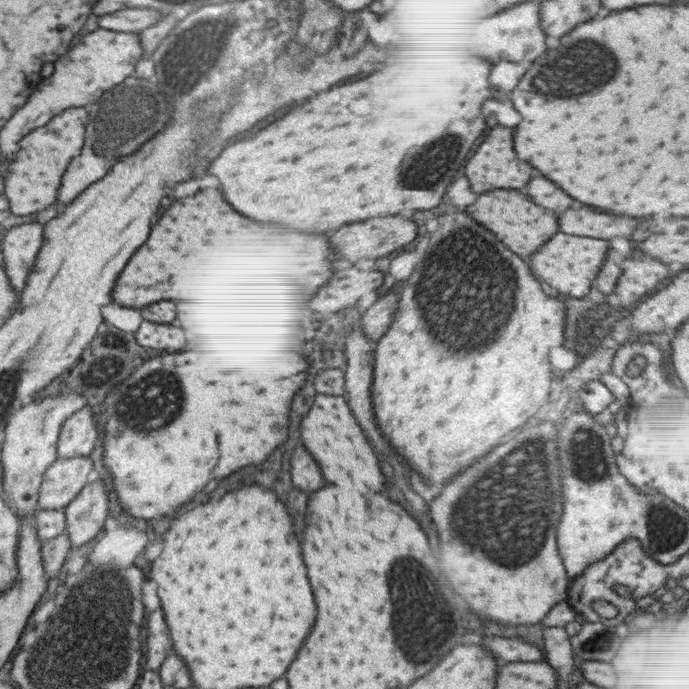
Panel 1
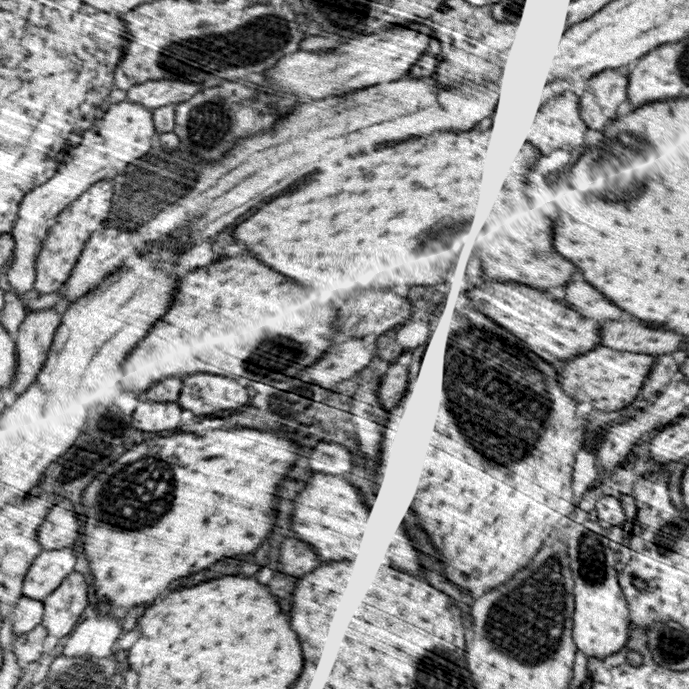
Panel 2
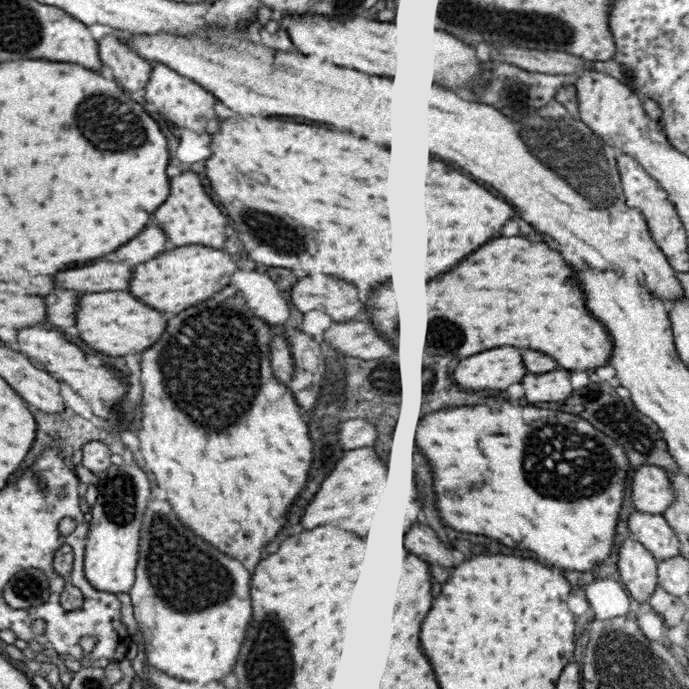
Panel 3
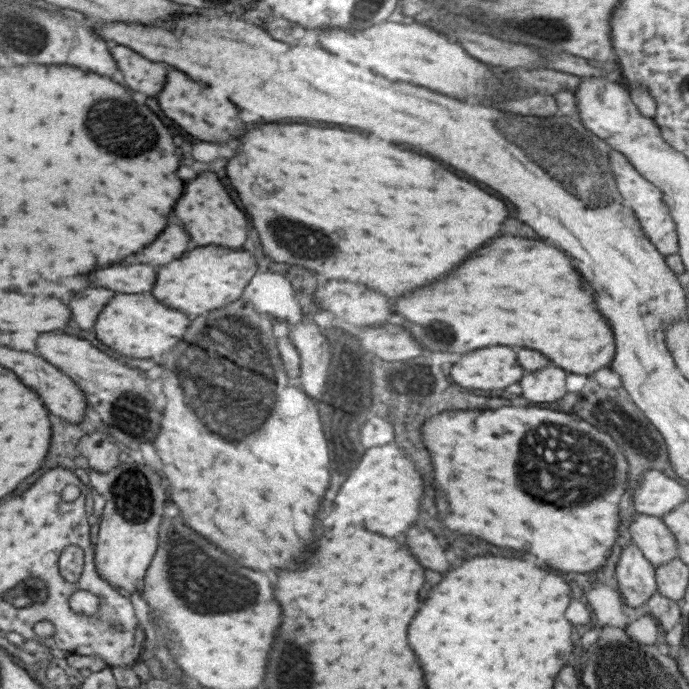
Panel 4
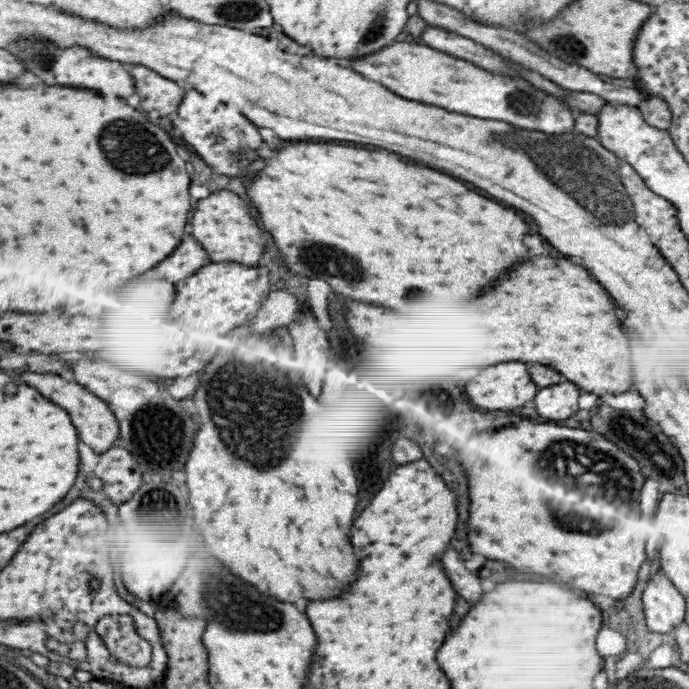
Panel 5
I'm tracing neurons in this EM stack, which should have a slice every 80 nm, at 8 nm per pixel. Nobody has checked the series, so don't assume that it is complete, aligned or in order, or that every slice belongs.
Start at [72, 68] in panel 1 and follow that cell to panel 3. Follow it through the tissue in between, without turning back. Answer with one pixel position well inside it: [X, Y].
[615, 114]

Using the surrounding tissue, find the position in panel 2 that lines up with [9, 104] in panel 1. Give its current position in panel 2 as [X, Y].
[37, 176]

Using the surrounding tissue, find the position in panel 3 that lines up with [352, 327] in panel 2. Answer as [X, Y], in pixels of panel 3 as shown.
[335, 306]

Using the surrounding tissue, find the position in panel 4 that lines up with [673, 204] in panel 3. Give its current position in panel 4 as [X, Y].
[664, 203]

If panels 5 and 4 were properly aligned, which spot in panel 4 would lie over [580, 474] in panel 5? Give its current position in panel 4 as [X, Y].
[571, 456]

